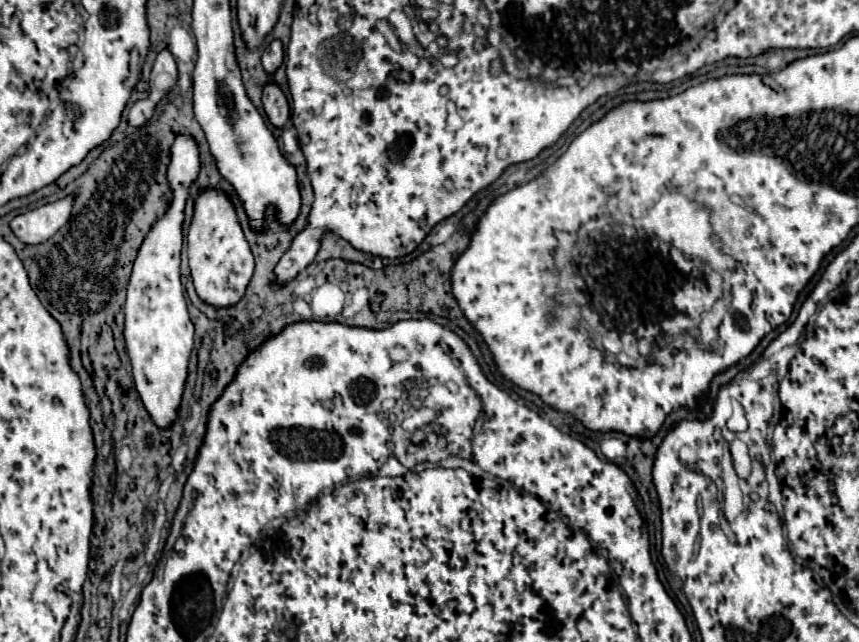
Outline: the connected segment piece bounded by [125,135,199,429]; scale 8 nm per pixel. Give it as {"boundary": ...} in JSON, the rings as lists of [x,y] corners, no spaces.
{"boundary":[[[179,135],[171,147],[171,163],[167,169],[173,199],[167,211],[159,217],[159,221],[145,237],[127,285],[125,341],[133,367],[133,379],[149,415],[153,417],[157,427],[163,429],[169,427],[177,417],[177,407],[181,403],[187,379],[187,363],[193,349],[193,323],[189,319],[183,287],[179,281],[179,255],[183,243],[183,207],[197,173],[199,149],[191,137]]]}

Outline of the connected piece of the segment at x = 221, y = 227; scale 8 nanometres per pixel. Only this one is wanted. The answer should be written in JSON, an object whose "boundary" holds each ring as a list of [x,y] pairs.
{"boundary":[[[215,187],[201,189],[199,197],[195,199],[193,221],[187,233],[187,251],[189,251],[191,277],[203,301],[215,307],[227,307],[243,297],[245,287],[251,281],[255,263],[249,243],[239,225],[235,205],[223,191]]]}

